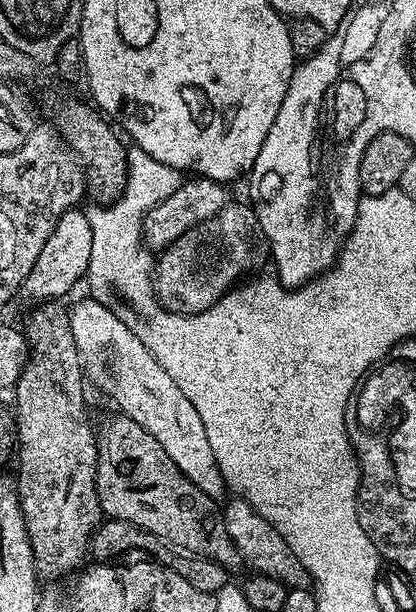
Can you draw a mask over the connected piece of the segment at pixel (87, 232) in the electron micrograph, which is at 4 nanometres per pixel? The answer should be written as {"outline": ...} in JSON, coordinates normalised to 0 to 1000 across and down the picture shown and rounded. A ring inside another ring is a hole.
{"outline":[[[190,340],[156,345],[137,358],[123,387],[113,389],[113,395],[103,399],[75,446],[50,462],[48,485],[82,489],[79,492],[89,493],[137,490],[147,487],[142,484],[156,482],[192,456],[197,459],[214,443],[221,384],[219,366],[207,345]]]}

